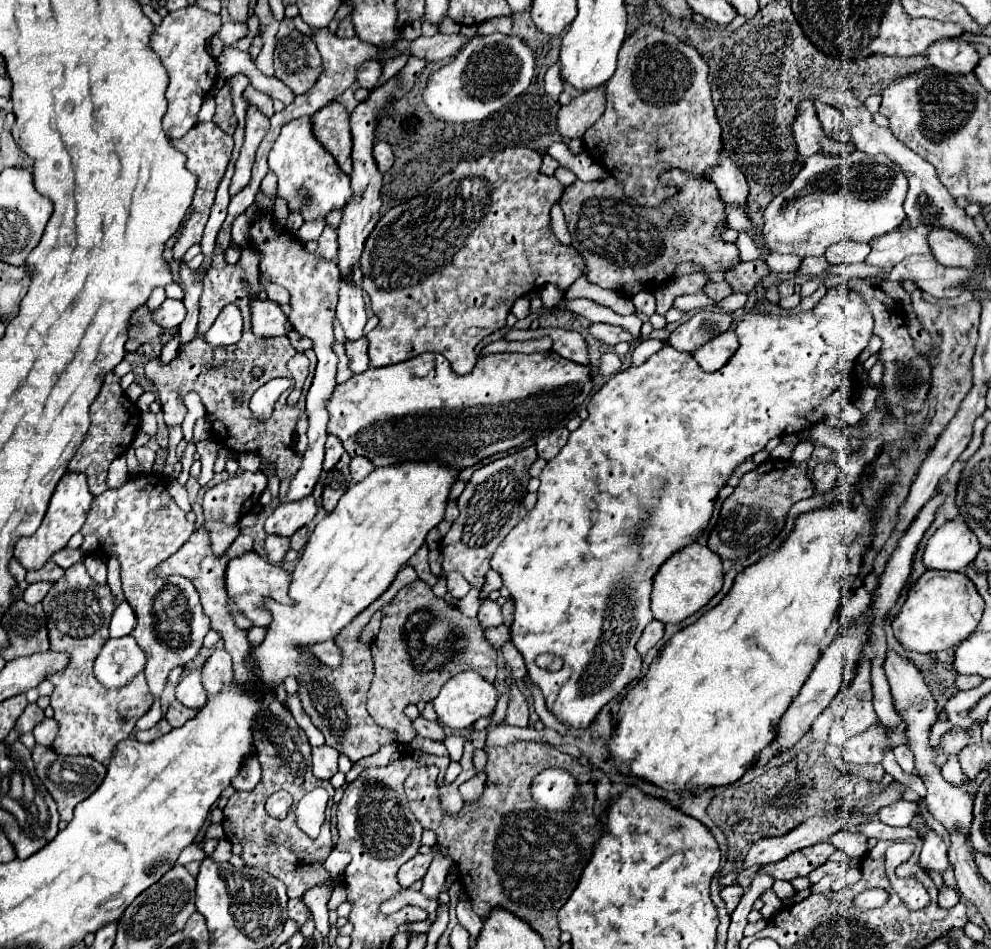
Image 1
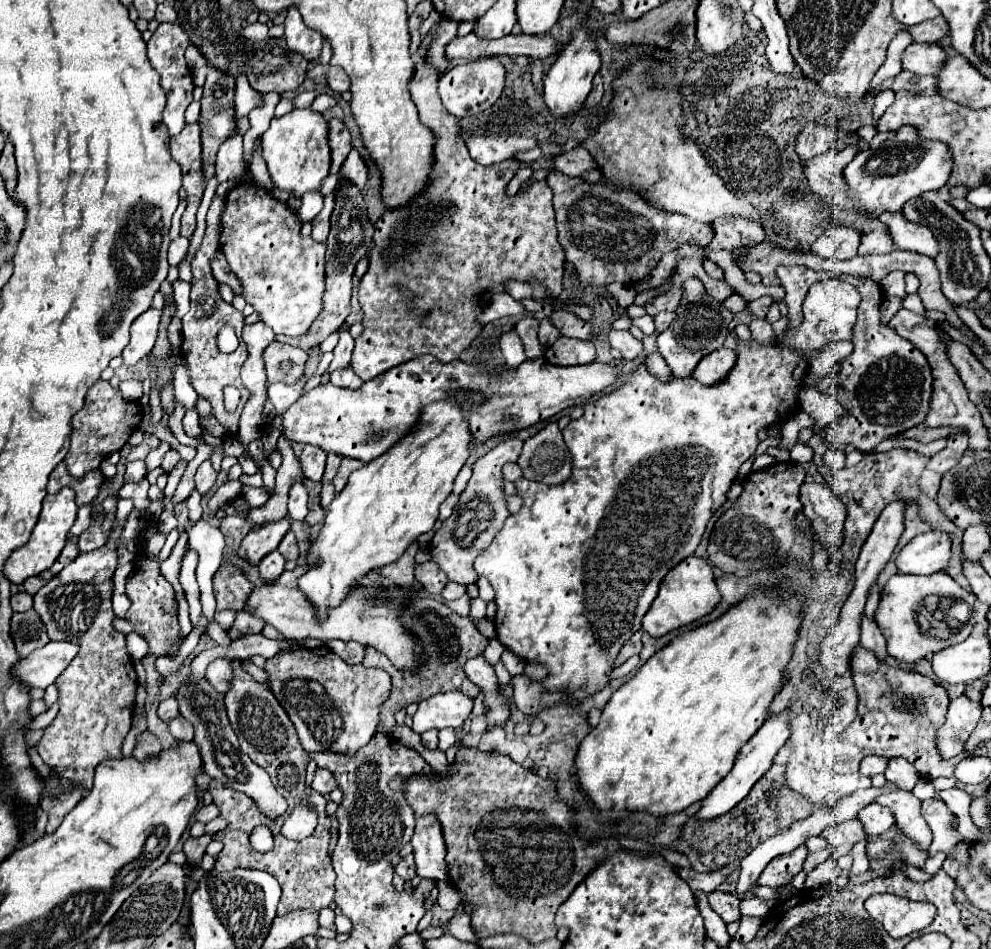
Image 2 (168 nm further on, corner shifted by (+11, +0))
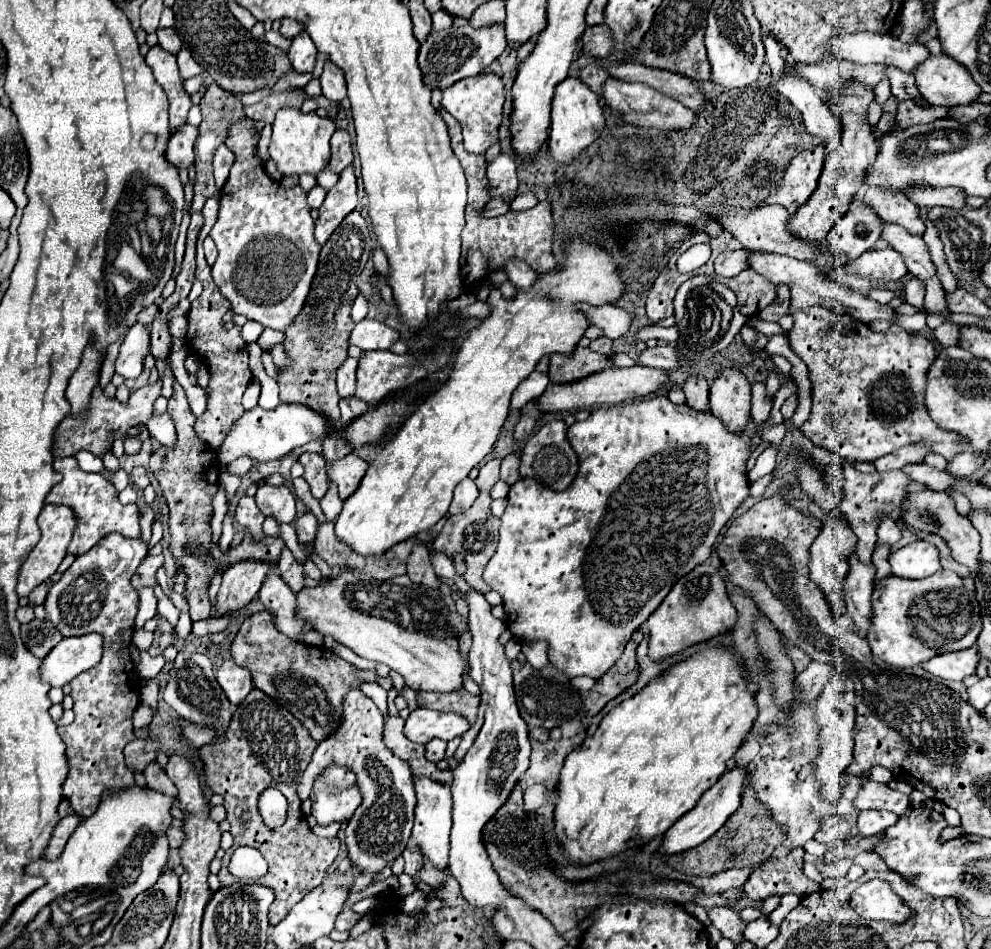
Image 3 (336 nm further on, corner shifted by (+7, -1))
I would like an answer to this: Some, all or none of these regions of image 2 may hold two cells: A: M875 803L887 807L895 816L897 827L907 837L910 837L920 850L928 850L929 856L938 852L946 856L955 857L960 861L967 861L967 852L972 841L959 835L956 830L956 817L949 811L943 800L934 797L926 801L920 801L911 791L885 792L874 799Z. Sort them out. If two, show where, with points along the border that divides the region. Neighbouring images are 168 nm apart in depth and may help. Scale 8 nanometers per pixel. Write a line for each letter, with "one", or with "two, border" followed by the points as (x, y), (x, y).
A: two, border (921, 801), (920, 814), (928, 824), (931, 832), (928, 850)

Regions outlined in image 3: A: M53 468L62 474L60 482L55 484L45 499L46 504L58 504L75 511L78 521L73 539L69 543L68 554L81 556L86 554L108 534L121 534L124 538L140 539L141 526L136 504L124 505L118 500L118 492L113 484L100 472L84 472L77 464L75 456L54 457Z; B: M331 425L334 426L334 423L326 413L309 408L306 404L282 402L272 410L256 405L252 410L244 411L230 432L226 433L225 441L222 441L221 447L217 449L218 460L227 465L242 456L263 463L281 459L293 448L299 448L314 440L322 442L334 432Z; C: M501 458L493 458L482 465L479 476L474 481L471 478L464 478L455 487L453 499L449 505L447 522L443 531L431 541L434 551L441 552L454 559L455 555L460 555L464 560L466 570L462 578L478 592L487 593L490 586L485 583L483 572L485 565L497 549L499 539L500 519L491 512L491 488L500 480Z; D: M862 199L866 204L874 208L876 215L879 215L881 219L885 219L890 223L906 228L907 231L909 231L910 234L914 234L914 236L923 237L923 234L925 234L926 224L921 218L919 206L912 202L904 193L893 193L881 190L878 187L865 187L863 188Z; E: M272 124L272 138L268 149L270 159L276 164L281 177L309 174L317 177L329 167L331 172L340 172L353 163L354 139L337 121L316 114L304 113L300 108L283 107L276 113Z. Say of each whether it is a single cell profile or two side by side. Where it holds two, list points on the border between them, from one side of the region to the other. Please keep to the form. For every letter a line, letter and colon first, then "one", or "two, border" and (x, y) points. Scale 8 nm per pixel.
A: one
B: one
C: two, border (474, 480), (478, 493), (473, 503), (465, 511), (451, 515)
D: one
E: two, border (339, 125), (332, 133), (329, 141), (330, 159), (328, 166)

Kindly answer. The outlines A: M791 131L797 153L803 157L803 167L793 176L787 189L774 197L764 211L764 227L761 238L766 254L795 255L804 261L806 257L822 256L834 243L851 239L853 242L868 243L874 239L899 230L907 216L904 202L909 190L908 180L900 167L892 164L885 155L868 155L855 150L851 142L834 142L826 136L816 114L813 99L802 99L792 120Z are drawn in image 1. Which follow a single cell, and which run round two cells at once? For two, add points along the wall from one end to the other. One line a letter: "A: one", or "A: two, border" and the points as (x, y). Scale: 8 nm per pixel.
A: two, border (854, 151), (848, 154), (839, 154), (820, 150), (803, 158)

